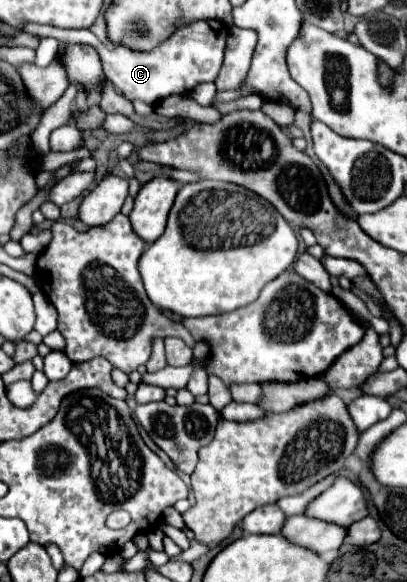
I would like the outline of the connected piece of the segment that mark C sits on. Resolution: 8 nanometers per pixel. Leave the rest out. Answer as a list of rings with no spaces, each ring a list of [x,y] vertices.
[[[210,19],[194,21],[194,23],[178,27],[172,33],[172,37],[164,39],[158,47],[154,47],[150,51],[130,49],[126,45],[106,49],[88,29],[69,30],[49,25],[26,23],[24,24],[24,31],[35,36],[53,37],[60,44],[94,45],[100,53],[106,79],[112,81],[114,87],[120,89],[126,99],[130,99],[130,101],[140,99],[148,105],[154,105],[154,103],[158,103],[158,101],[162,101],[170,95],[190,93],[196,85],[206,83],[206,81],[214,81],[218,71],[220,71],[222,59],[224,59],[224,45],[226,45],[226,37],[228,37],[226,25],[222,25],[220,21],[210,21]]]

